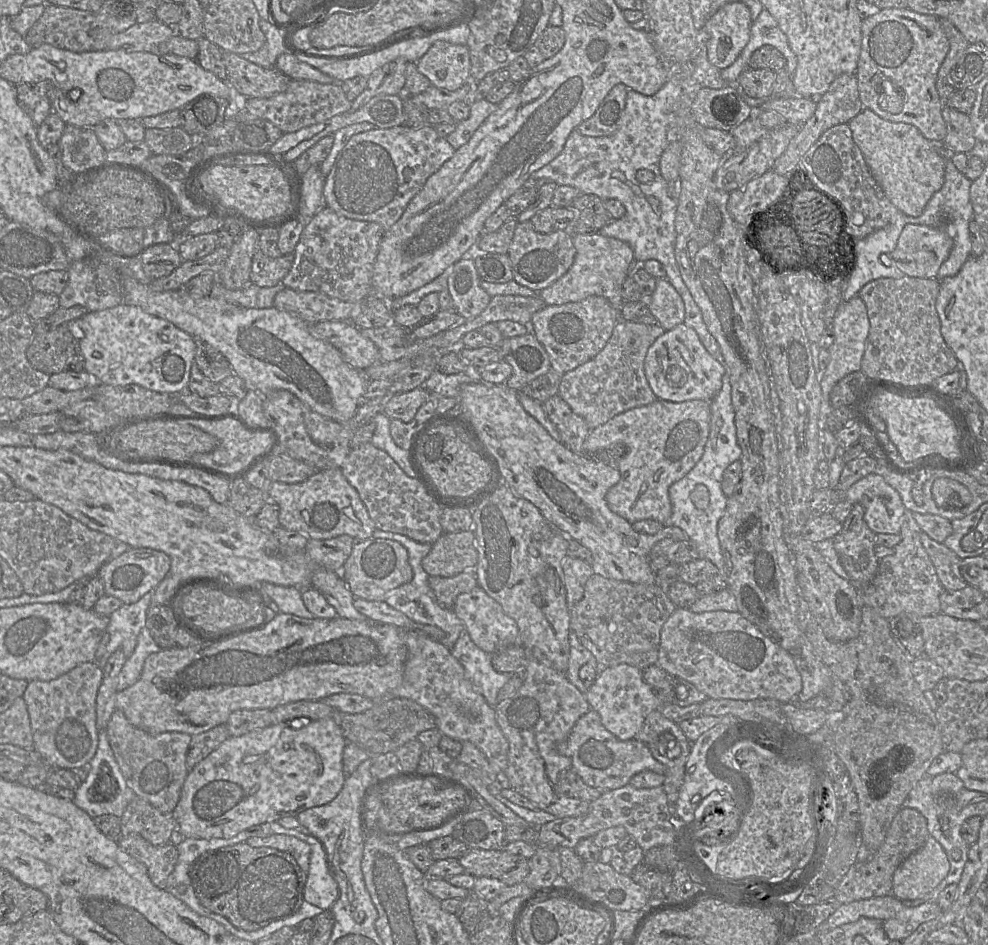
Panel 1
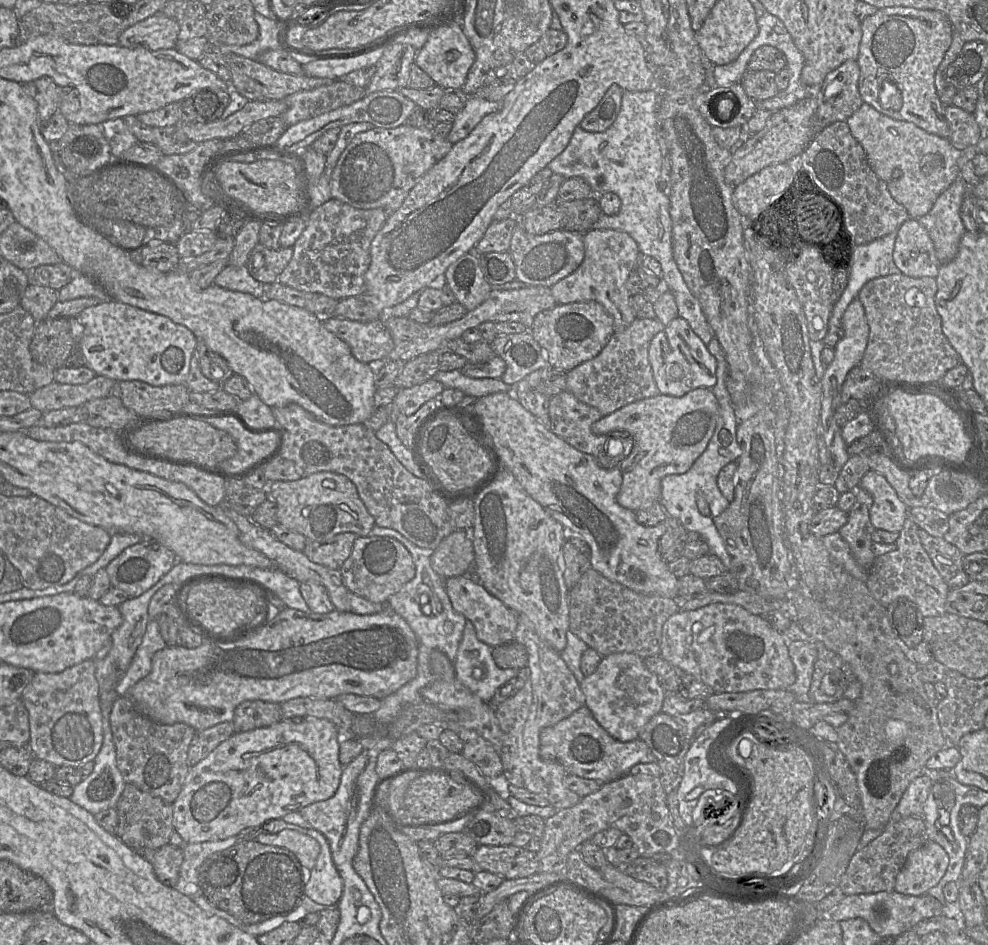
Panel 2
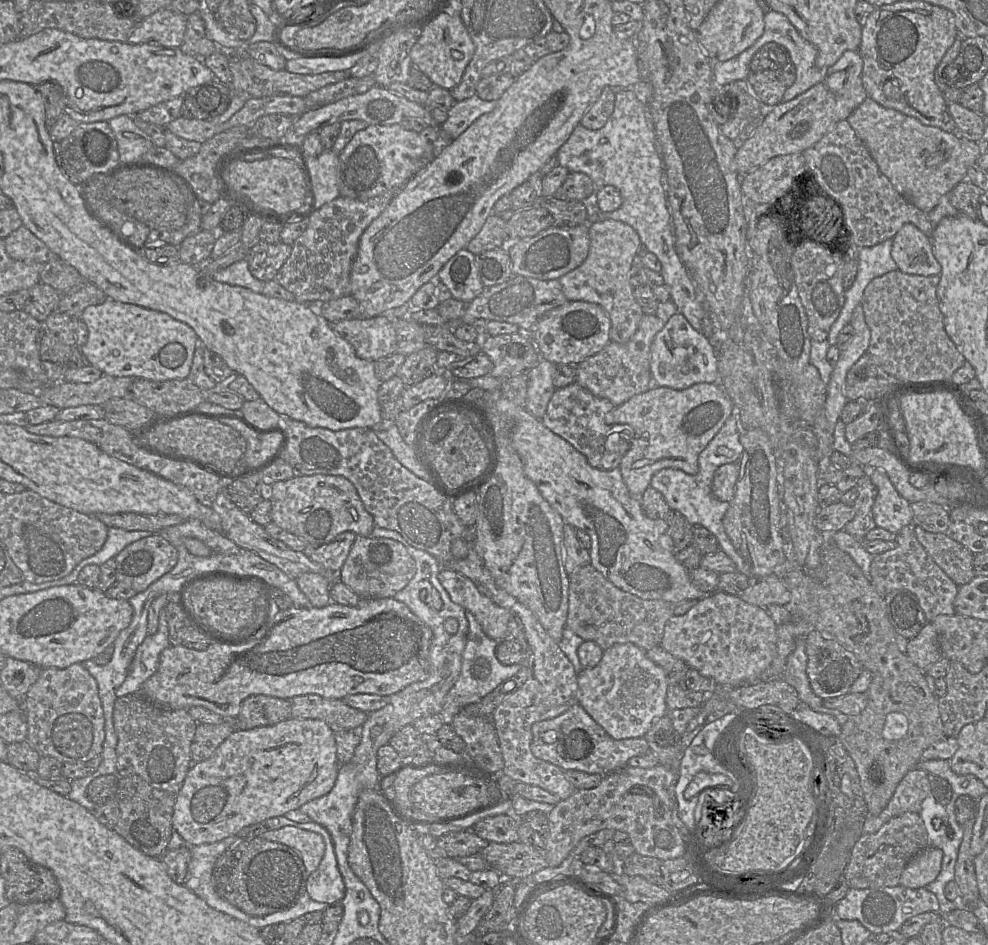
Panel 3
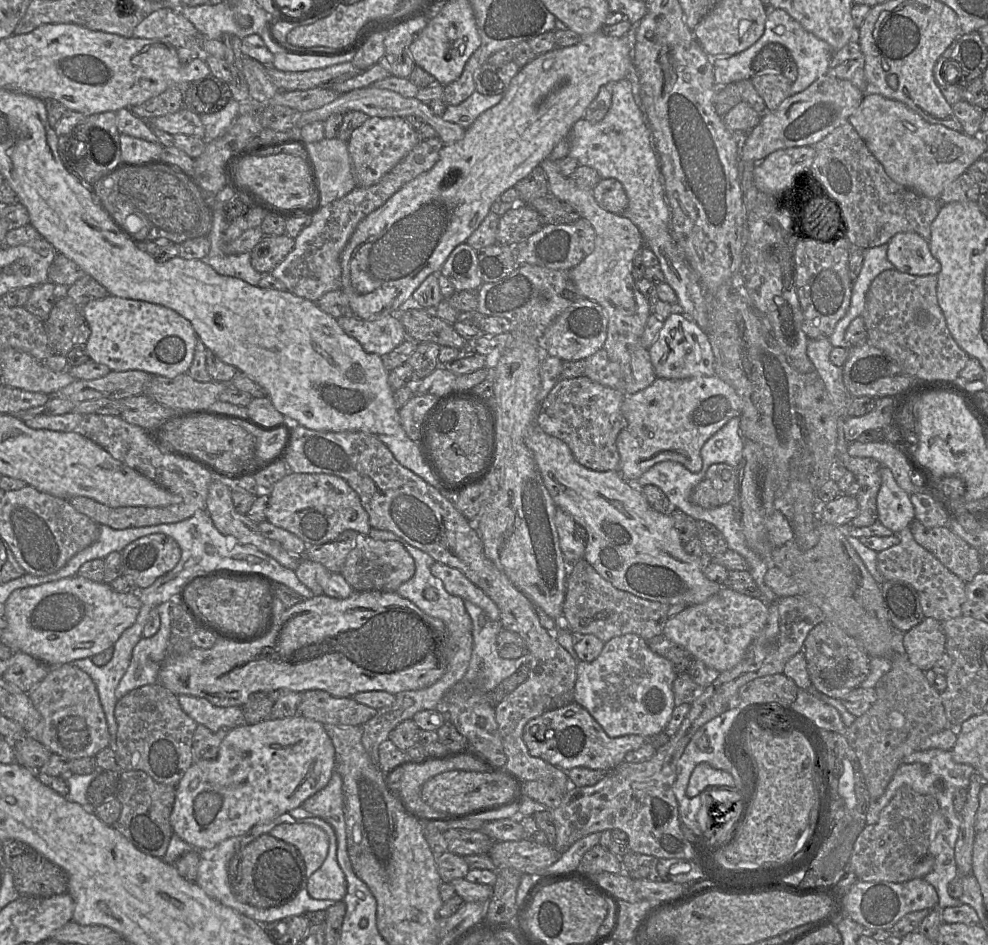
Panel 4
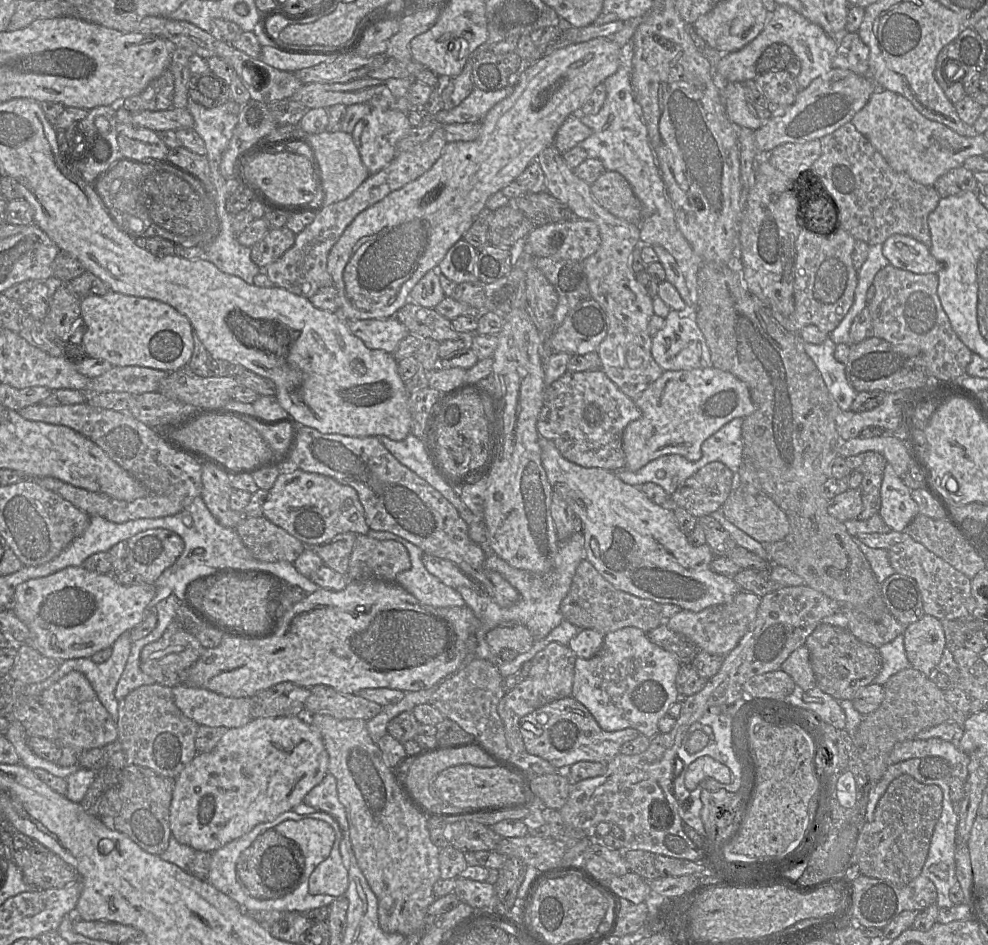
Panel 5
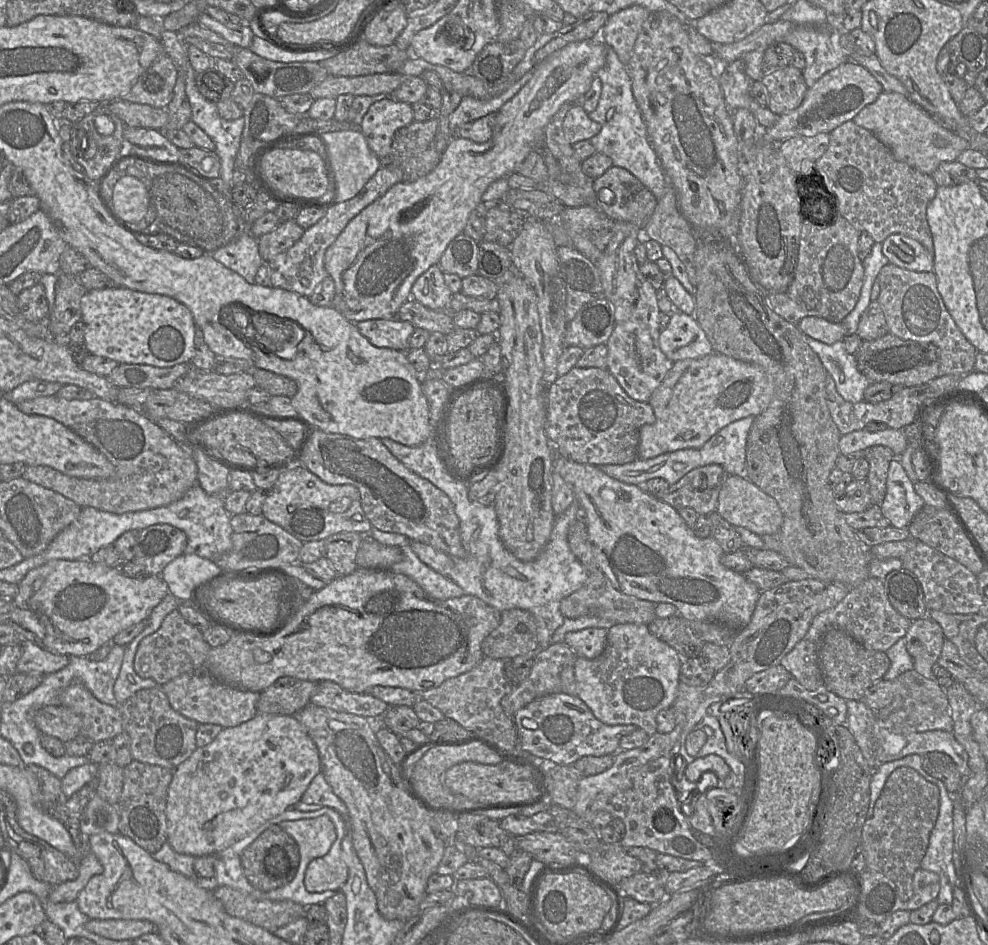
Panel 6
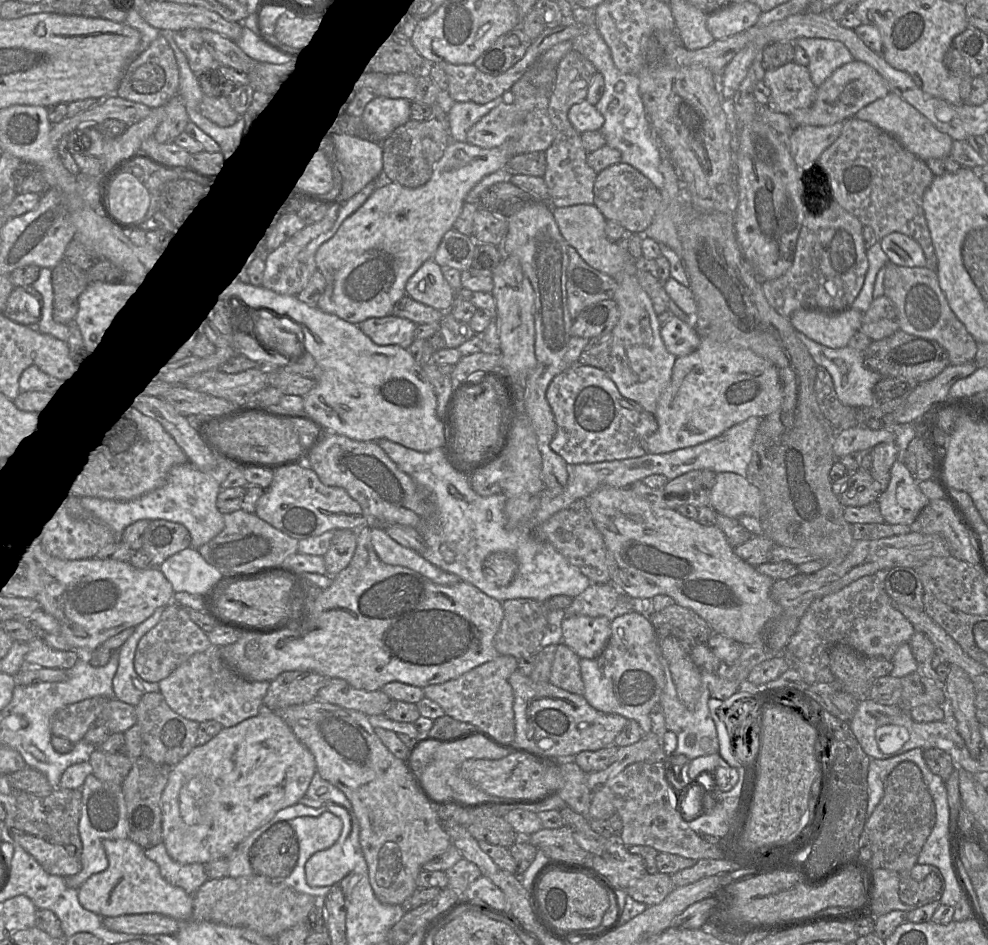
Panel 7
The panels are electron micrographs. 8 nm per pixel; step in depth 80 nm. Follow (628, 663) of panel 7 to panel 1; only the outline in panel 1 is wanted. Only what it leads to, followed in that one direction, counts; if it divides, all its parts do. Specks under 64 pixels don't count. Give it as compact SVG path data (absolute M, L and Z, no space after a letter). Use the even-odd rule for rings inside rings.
M628 664L602 668L584 694L591 709L600 715L604 727L622 741L635 739L646 717L659 709L659 701L652 687L644 681L642 671Z

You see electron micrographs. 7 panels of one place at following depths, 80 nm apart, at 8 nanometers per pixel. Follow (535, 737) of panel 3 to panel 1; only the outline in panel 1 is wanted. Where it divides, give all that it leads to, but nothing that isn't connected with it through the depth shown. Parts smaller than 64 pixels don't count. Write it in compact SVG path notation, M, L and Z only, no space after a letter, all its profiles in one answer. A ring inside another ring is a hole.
M593 709L579 718L568 739L558 744L557 750L560 754L572 759L574 771L576 771L585 783L601 790L614 790L623 787L630 783L630 780L634 775L642 771L653 771L665 776L664 765L653 757L646 744L637 739L630 739L627 741L618 739L604 727L600 715Z

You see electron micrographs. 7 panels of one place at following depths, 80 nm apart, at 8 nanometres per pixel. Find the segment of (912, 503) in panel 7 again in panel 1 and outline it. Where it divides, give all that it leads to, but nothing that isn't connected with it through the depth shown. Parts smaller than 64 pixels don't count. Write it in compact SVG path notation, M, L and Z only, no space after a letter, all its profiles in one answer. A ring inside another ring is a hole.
M881 472L866 475L842 494L852 504L859 503L864 507L864 520L874 533L900 534L906 508L899 493L886 482Z

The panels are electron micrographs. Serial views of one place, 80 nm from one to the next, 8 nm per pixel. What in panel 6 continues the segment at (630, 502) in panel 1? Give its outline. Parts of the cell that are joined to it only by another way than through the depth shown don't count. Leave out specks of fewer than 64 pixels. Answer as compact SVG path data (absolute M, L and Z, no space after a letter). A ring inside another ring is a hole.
M712 352L699 359L677 361L667 373L649 400L655 423L640 429L638 458L647 460L659 455L683 449L701 448L719 430L745 417L756 417L766 410L773 397L773 385L759 367Z

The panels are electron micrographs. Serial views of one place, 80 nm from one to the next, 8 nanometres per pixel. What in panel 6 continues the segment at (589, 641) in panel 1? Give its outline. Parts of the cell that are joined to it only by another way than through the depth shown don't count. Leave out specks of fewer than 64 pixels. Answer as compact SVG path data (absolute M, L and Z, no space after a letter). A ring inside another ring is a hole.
M601 570L591 572L586 583L580 589L565 597L560 603L560 611L565 618L594 616L607 620L613 625L625 623L649 625L657 617L654 603L617 590Z

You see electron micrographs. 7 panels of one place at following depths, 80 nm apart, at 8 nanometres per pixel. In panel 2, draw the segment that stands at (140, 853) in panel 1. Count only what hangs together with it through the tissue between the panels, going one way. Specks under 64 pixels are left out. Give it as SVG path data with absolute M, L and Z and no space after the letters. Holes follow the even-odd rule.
M168 843L157 849L144 849L141 854L151 863L160 882L175 887L184 860L183 847Z

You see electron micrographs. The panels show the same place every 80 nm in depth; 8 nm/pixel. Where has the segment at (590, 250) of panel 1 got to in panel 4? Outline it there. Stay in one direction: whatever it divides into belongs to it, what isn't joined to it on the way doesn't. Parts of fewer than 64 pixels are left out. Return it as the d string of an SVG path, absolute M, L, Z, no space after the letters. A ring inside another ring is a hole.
M546 158L540 165L547 177L549 192L577 207L582 218L593 226L596 238L594 251L580 264L569 270L581 298L598 303L608 319L607 338L603 349L611 362L620 365L625 382L625 395L633 395L649 387L657 376L650 360L649 349L643 347L642 336L653 309L636 287L632 275L634 256L644 247L638 227L623 215L611 213L596 202L593 191L582 189L560 172L558 161Z

